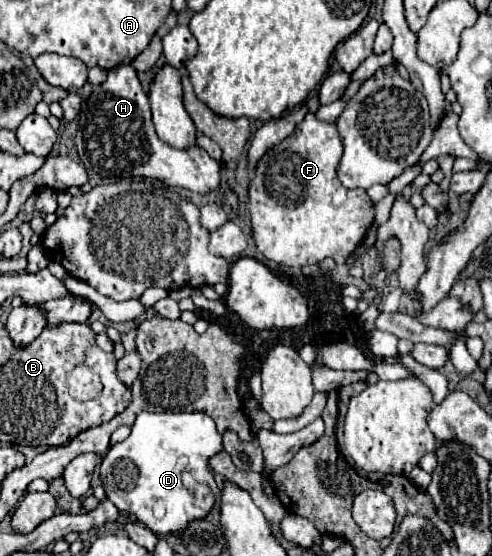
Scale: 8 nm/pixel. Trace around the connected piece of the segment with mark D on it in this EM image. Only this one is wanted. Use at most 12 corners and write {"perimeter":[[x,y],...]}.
{"perimeter":[[143,411],[109,447],[113,505],[155,535],[207,517],[205,411]]}

